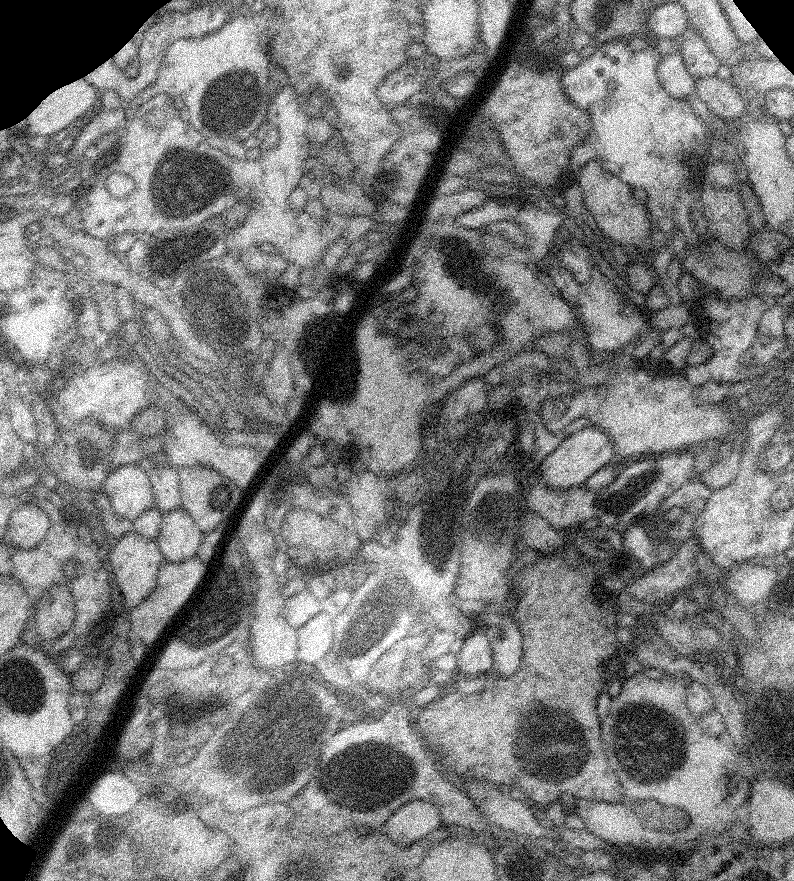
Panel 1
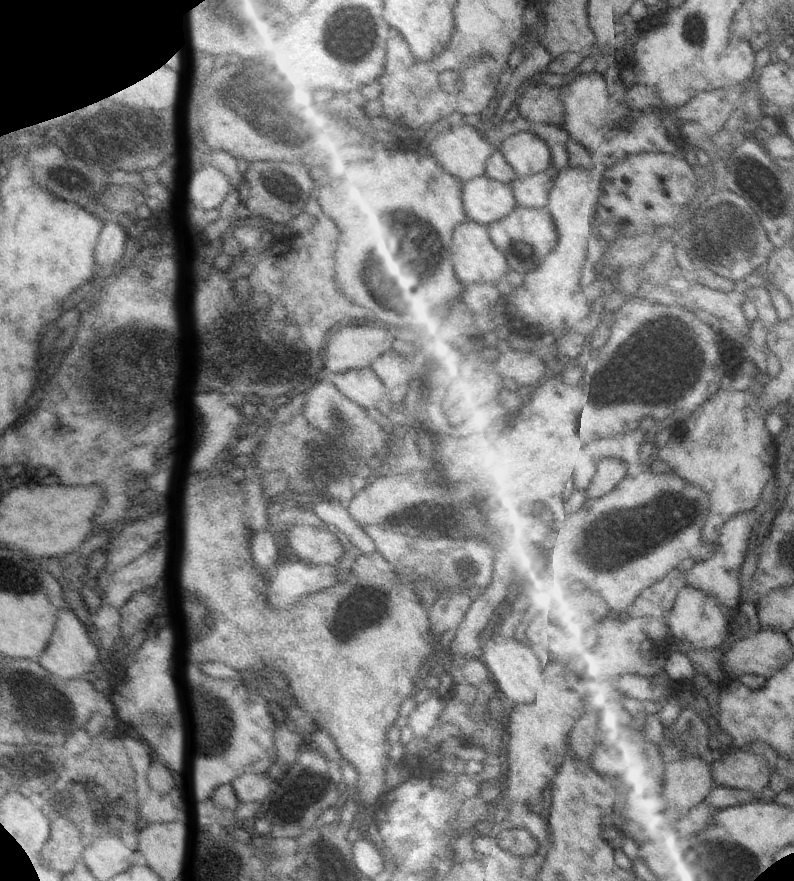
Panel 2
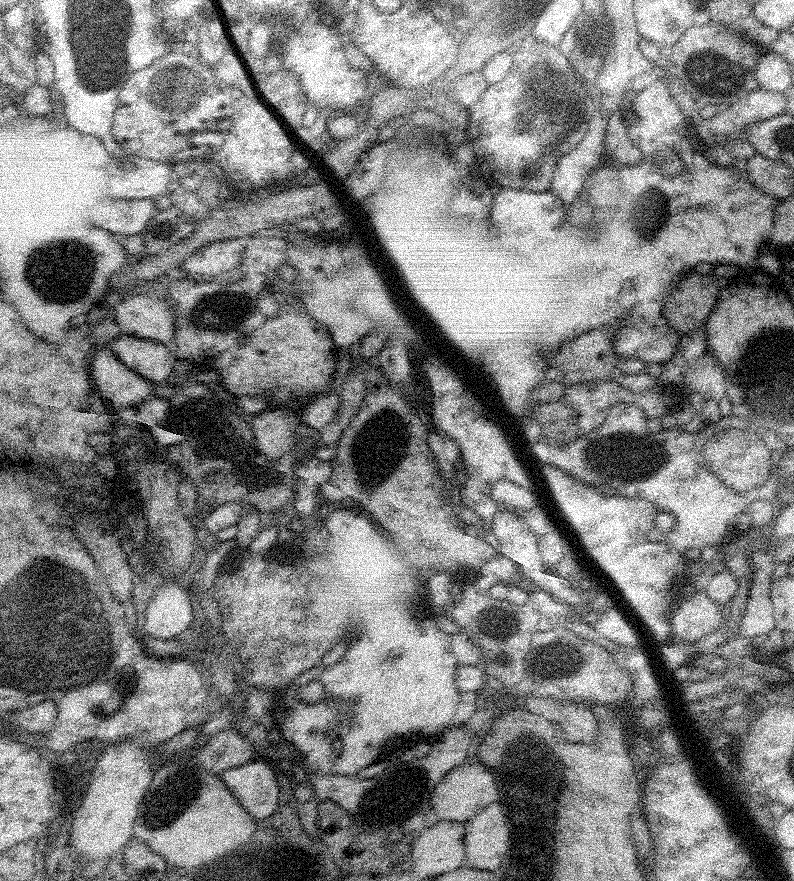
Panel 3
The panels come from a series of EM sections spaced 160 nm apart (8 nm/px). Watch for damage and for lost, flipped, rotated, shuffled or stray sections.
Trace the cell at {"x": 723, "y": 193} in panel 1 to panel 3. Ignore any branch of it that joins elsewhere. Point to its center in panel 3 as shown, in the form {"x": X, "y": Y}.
{"x": 692, "y": 299}

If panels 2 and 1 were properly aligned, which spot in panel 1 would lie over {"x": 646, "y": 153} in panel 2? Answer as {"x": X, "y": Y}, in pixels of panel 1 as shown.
{"x": 142, "y": 365}

